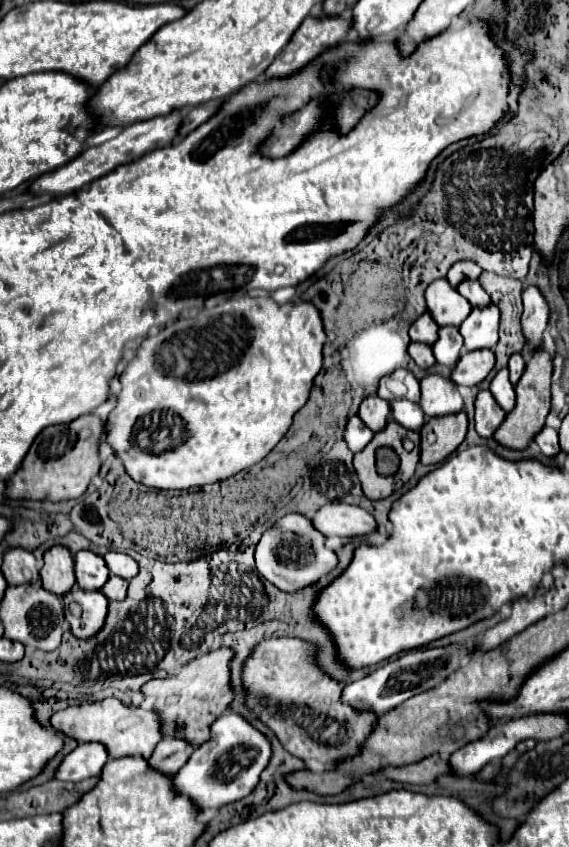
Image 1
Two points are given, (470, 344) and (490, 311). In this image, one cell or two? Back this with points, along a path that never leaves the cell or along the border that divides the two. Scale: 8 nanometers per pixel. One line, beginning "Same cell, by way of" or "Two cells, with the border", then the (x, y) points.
Same cell, by way of (473, 341)

